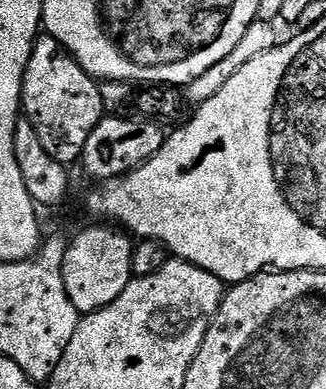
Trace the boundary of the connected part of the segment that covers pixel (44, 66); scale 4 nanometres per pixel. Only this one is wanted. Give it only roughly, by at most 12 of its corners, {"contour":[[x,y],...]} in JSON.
{"contour":[[40,36],[22,112],[41,147],[78,162],[105,116],[69,50]]}

